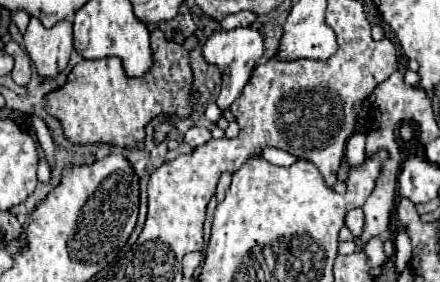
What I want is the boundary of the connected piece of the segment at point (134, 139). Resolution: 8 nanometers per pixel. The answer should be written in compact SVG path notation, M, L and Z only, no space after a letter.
M160 28L150 32L152 68L140 76L130 78L122 70L120 58L98 58L78 62L62 88L44 96L44 110L60 120L66 138L74 144L108 142L114 146L134 148L144 140L144 128L158 114L190 116L190 84L192 70L188 64L188 48L184 44L168 42Z

